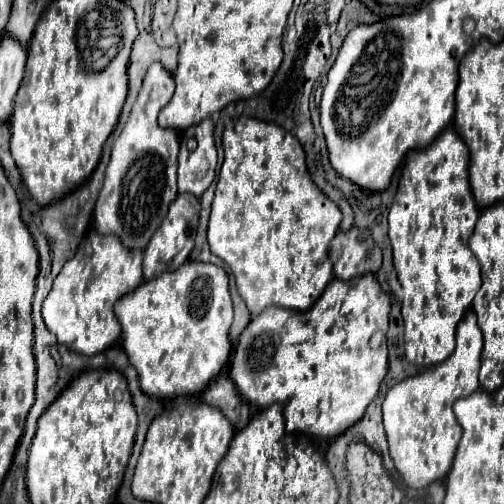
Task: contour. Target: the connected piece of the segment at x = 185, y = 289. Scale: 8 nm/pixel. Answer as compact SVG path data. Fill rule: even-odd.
M186 261L174 271L164 271L152 281L144 281L132 293L120 297L114 313L122 323L122 345L130 363L138 371L140 387L146 395L156 399L176 399L198 395L230 357L228 327L232 323L232 299L228 289L228 275L212 263Z

